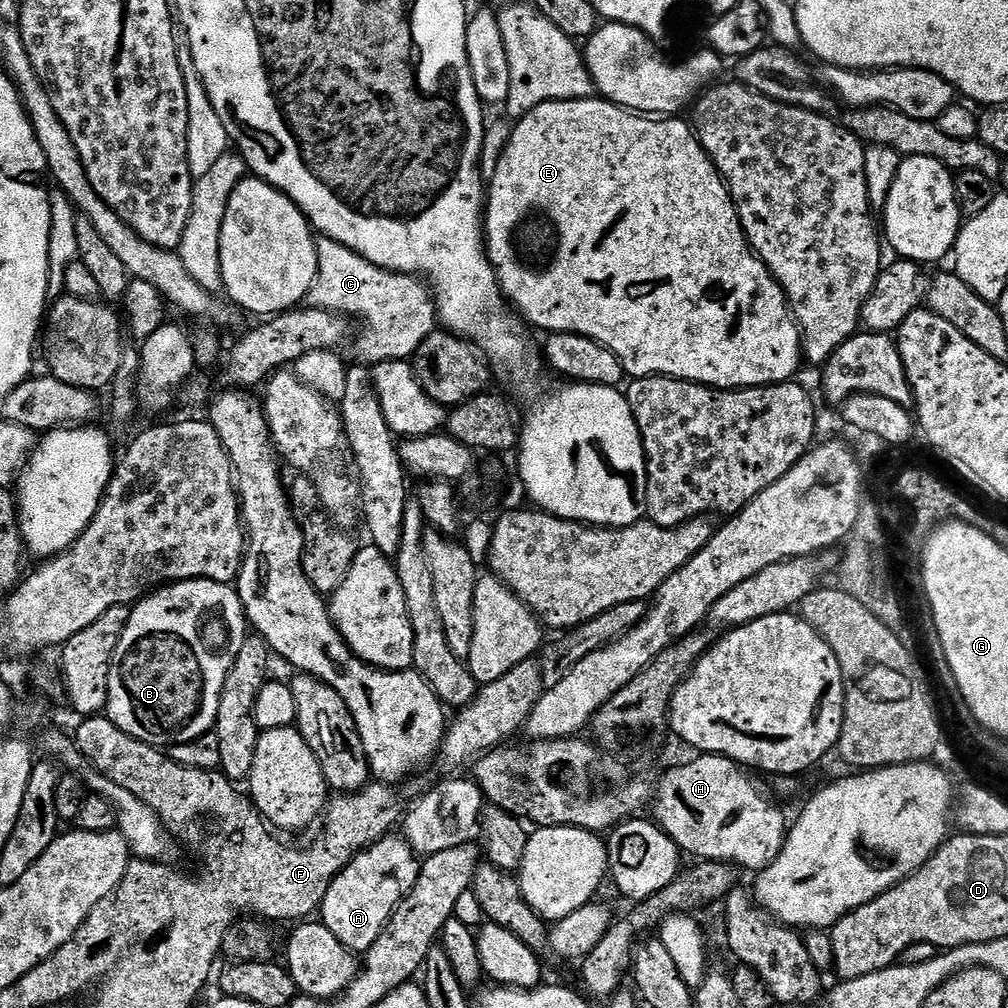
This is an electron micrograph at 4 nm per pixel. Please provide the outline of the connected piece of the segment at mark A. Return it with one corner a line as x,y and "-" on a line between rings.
396,834
385,836
377,844
359,852
330,882
330,890
326,890
326,898
318,909
319,919
349,952
368,952
397,906
414,886
420,865
421,861
409,848
406,839
399,835
396,837

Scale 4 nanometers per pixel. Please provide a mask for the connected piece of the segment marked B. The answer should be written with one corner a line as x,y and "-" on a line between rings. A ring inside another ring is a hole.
182,580
153,591
132,608
130,622
126,622
118,650
114,650
112,655
108,675
108,719
126,730
126,734
161,750
167,750
174,744
185,744
213,731
226,674
230,674
230,666
249,634
248,617
232,584
219,584
213,580
-
215,612
224,623
224,645
220,649
211,648
204,641
204,623

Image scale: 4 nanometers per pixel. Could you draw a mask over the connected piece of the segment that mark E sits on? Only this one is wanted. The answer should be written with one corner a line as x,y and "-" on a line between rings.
593,98
590,100
551,100
534,110
530,110
524,116
515,121
512,136
505,147
497,164
494,176
486,188
486,211
482,217
484,222
484,239
488,250
488,261
492,263
492,269
496,272
496,277
500,283
500,290
504,294
504,299
509,305
533,329
545,328
545,333
553,332
573,332
579,336
589,336
592,340
597,340
602,346
606,346
622,362
625,373
629,377
639,378
642,376
673,376
676,380
691,380
694,384
707,384
710,388
764,388
768,384
787,384
793,379
792,376
802,365
802,349
800,347
800,327
796,324
796,319
792,316
792,310
788,307
788,300
784,297
782,286
772,276
772,272
762,263
760,257
752,251
748,244
746,234
740,225
740,215
736,212
736,207
732,205
732,195
728,193
728,186
723,176
716,171
712,165
711,158
706,154
706,150
696,138
696,133
690,127
687,119
684,118
649,118
644,114
637,114
627,108
612,103
603,98

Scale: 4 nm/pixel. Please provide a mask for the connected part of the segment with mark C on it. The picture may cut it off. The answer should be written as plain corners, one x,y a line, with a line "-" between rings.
316,236
316,253
318,254
318,270
316,280
312,283
310,304
313,308
321,308
327,312
338,312
353,321
364,323
364,333
357,335
356,356
361,365
375,366
384,360
408,360
422,346
422,342
438,328
436,301
425,281
406,272
391,272
385,268
374,266
354,250
342,246
325,236

